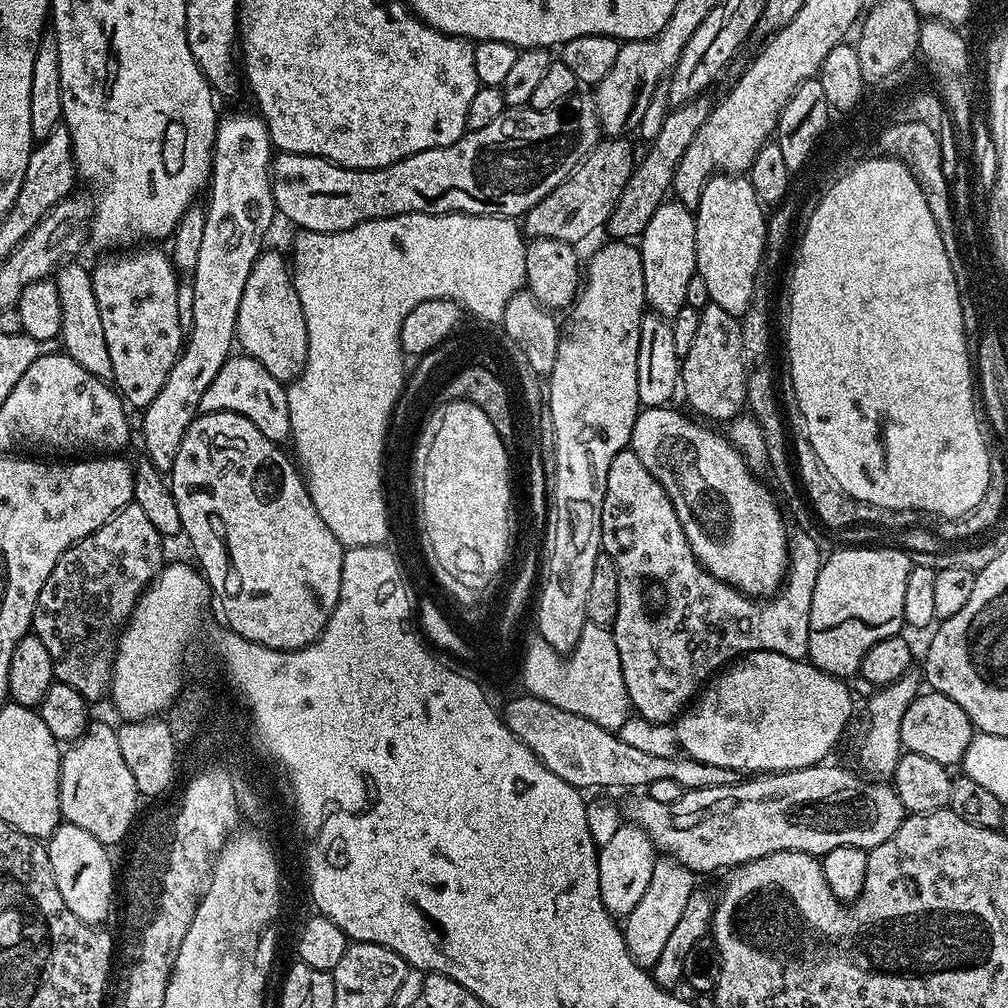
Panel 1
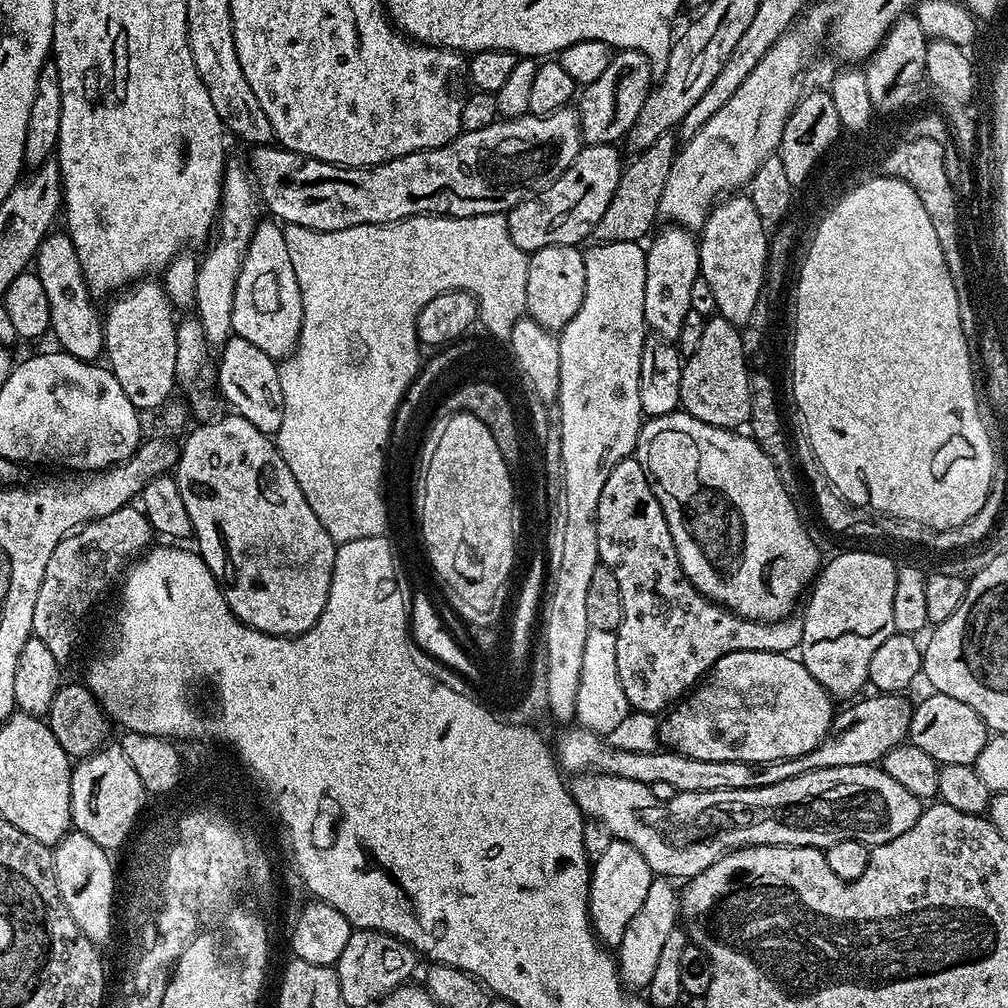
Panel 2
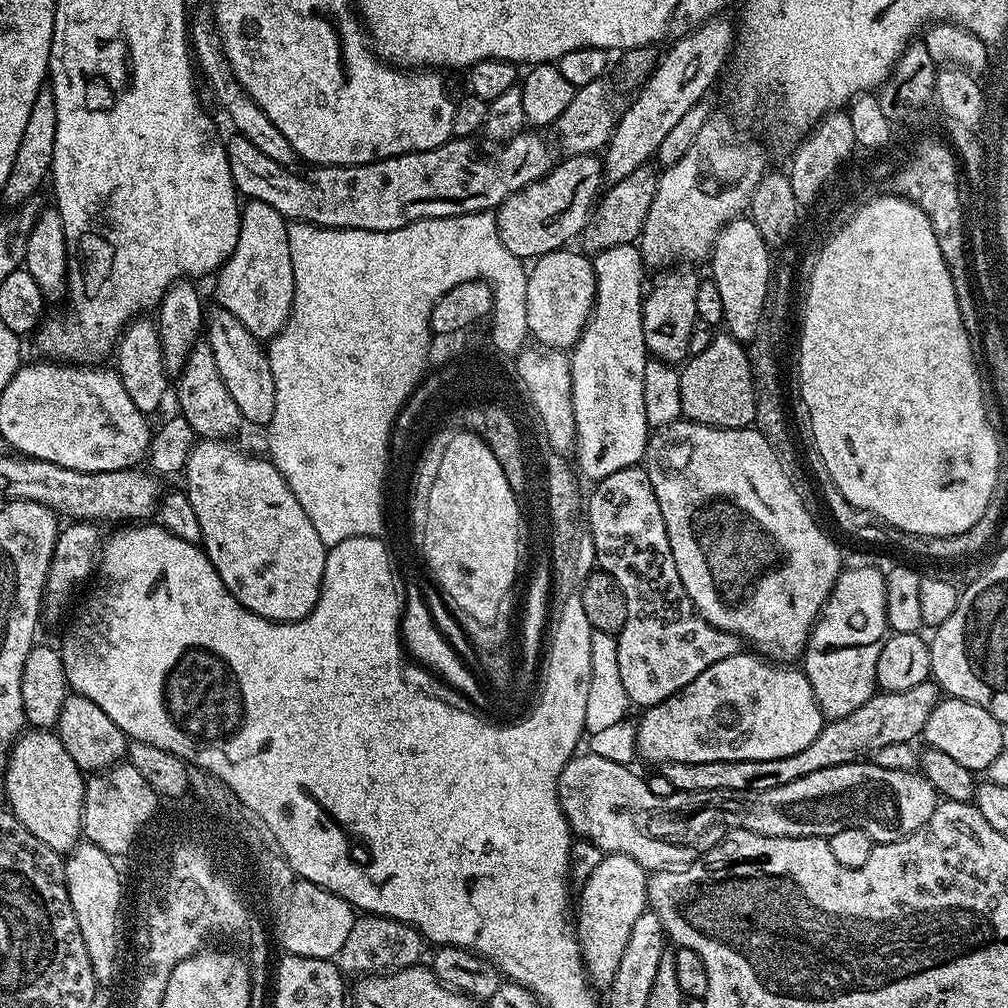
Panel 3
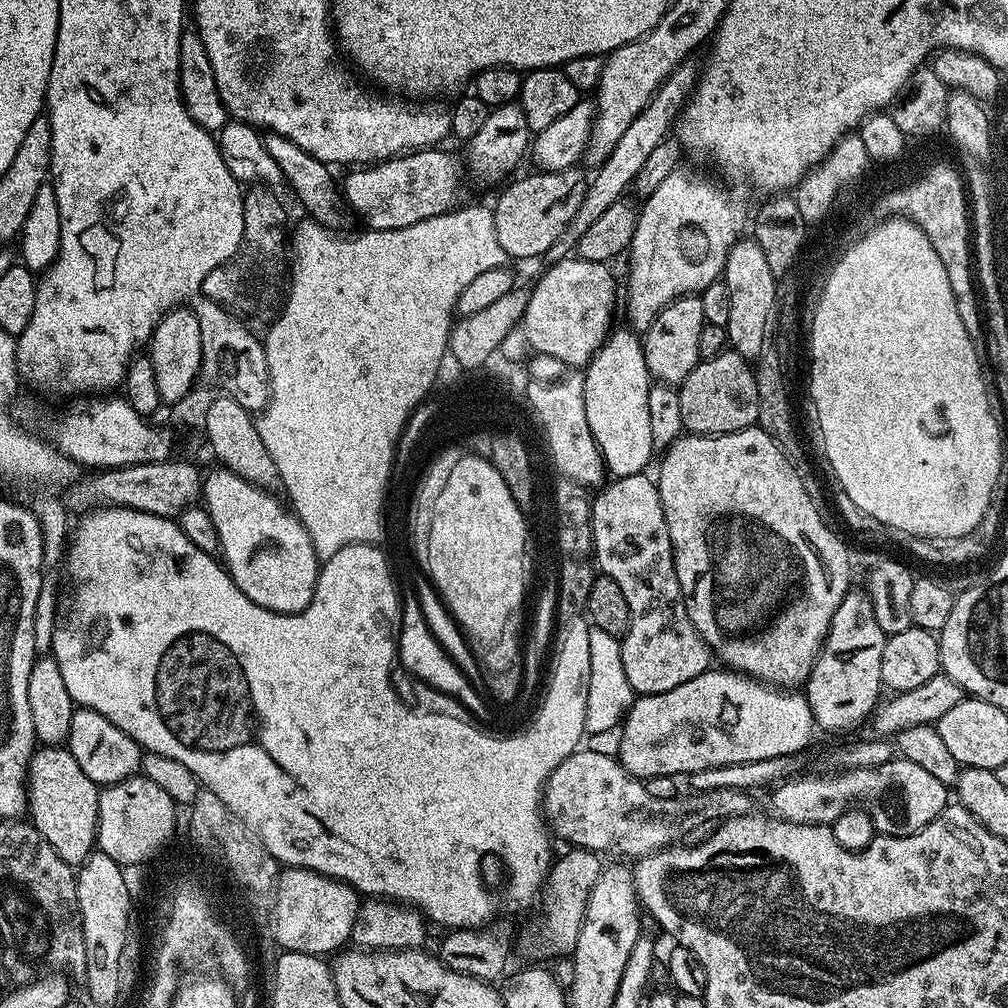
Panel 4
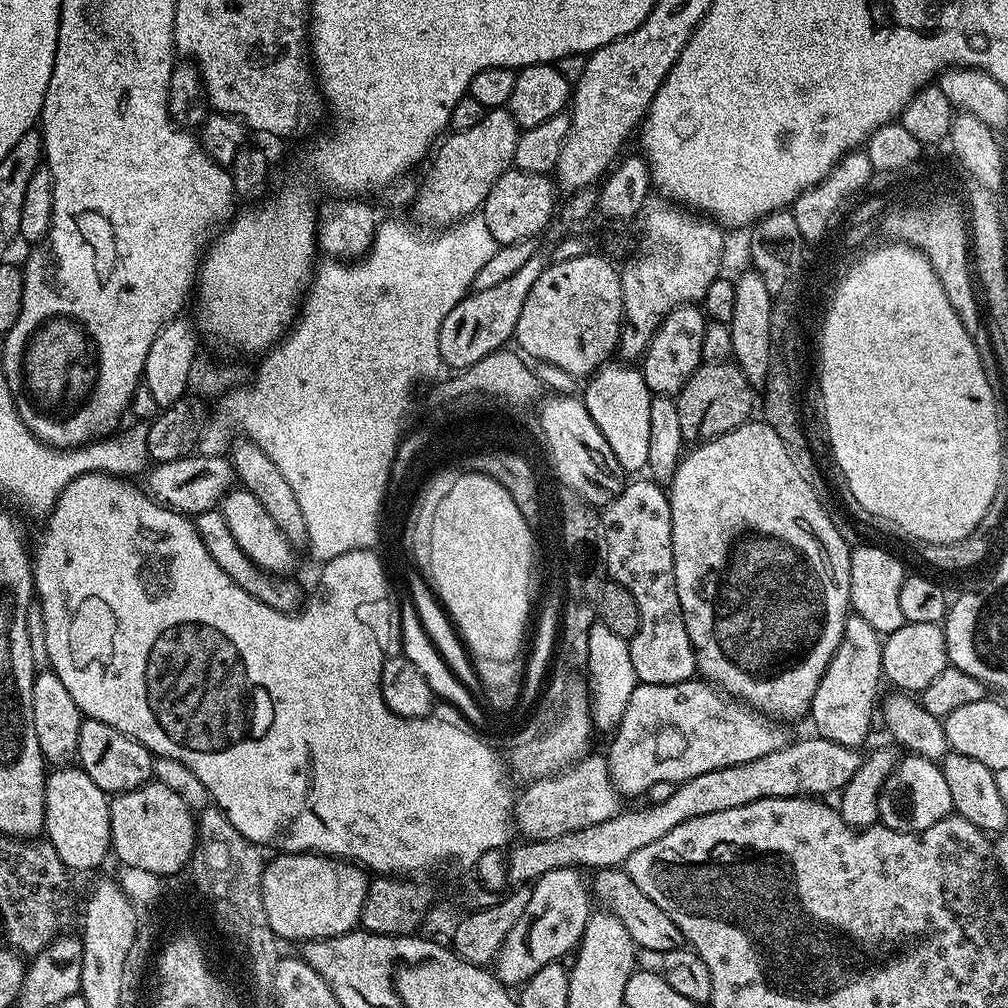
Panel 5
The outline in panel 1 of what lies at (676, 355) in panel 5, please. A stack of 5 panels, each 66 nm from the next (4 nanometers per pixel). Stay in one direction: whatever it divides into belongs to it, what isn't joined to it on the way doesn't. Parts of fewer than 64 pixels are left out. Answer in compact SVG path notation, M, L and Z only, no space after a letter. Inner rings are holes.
M665 202L654 210L650 226L638 238L642 258L644 298L647 307L662 317L671 318L686 307L686 285L696 275L694 237L696 217L693 209L679 202Z

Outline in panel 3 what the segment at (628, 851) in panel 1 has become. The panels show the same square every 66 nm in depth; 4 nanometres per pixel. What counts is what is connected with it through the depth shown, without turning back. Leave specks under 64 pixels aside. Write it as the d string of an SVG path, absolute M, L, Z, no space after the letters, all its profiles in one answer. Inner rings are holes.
M609 852L602 862L598 862L594 874L583 881L584 888L578 892L578 903L574 908L576 936L580 939L580 953L584 959L584 970L588 979L597 989L606 990L614 982L614 974L618 974L618 962L622 962L622 954L626 950L626 941L630 938L630 929L634 922L649 907L648 902L649 873L634 858L621 852Z

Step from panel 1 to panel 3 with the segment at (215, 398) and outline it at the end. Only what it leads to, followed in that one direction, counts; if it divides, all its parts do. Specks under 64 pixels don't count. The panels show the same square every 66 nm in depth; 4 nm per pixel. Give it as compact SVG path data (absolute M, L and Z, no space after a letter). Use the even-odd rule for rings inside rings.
M217 304L207 309L205 329L207 342L214 351L218 372L222 375L222 382L226 383L226 390L230 391L230 398L234 398L238 410L242 410L245 421L249 425L268 425L274 418L274 374L270 374L265 345L258 337L249 335L248 352L236 352L237 320L230 311Z

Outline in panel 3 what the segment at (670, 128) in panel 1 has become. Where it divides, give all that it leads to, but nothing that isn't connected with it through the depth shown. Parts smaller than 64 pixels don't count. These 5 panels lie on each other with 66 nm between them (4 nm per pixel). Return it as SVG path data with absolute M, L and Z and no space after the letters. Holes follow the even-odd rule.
M651 163L642 165L622 181L611 185L599 197L596 207L592 209L592 218L582 233L582 248L585 253L595 254L610 250L610 246L626 246L639 241L642 226L646 226L646 214L650 214L650 202L654 202L658 172L652 167Z

